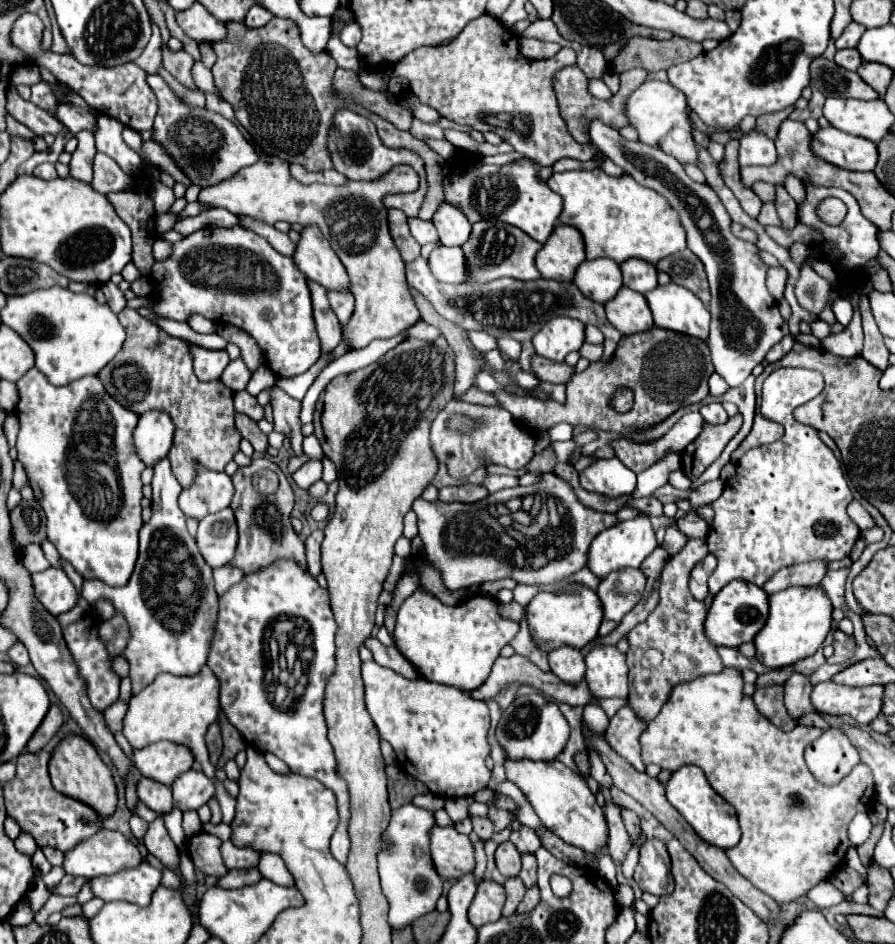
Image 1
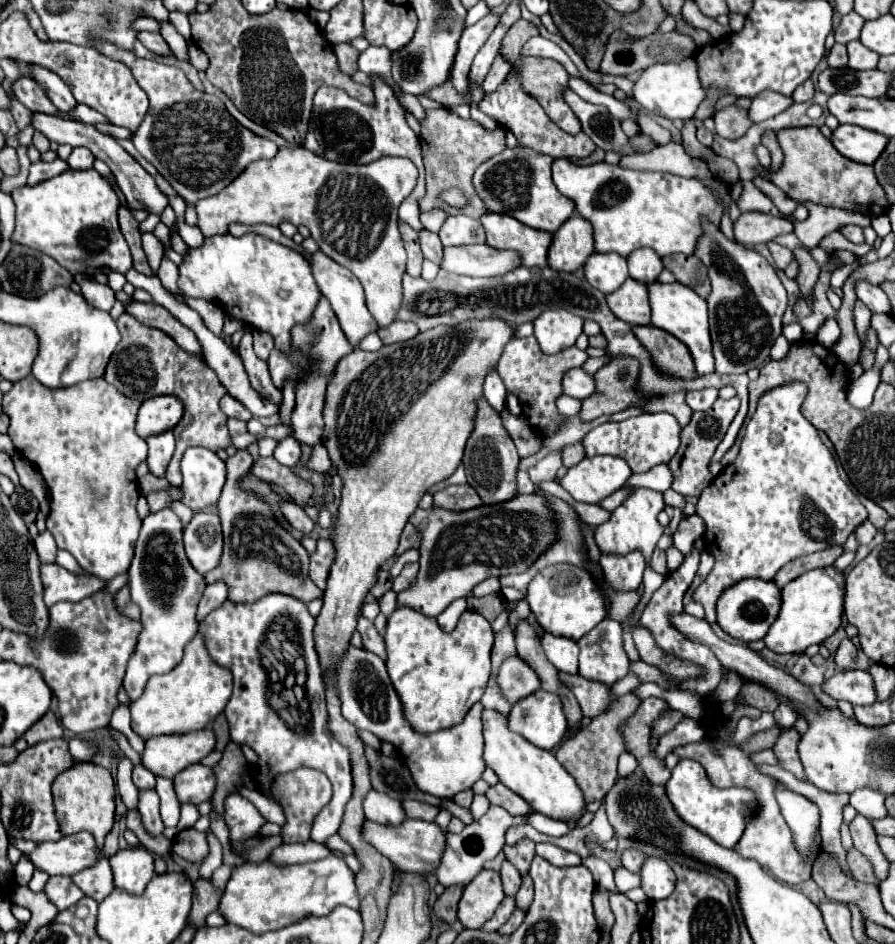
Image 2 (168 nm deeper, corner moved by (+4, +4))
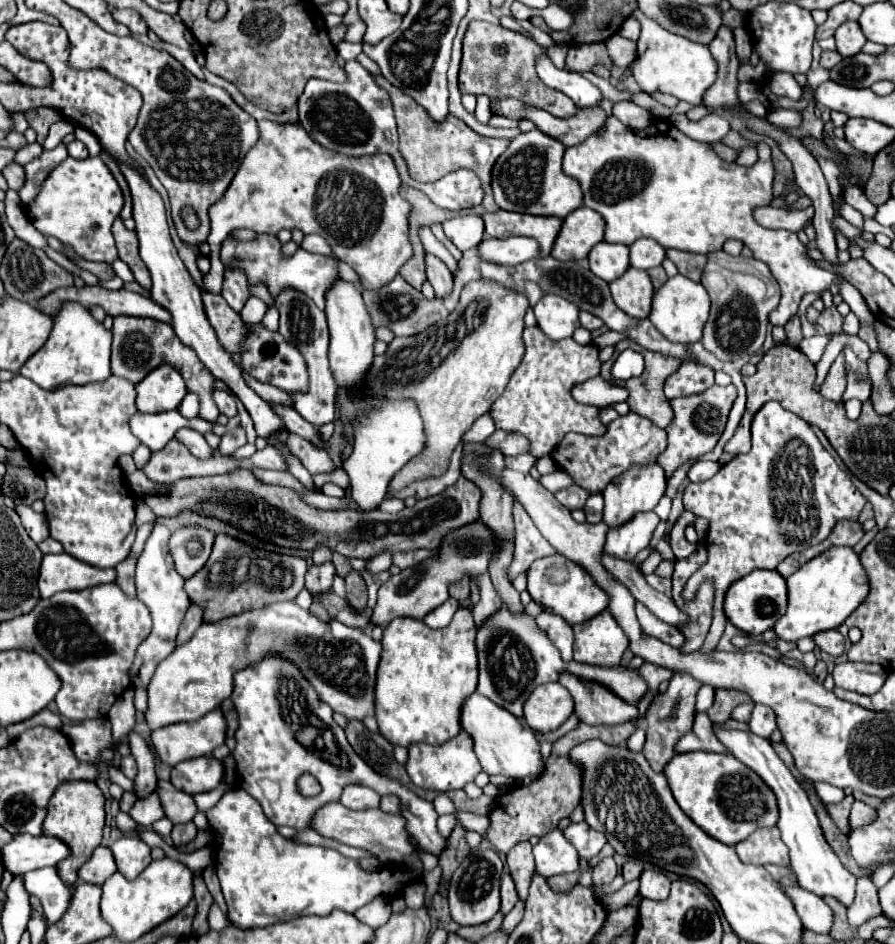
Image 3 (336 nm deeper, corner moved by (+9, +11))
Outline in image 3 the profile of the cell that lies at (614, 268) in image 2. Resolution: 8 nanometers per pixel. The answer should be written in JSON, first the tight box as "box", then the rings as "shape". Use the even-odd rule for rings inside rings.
{"box":[589,241,629,283],"shape":[[[601,241],[589,253],[589,265],[595,275],[611,283],[621,277],[629,267],[629,247]]]}

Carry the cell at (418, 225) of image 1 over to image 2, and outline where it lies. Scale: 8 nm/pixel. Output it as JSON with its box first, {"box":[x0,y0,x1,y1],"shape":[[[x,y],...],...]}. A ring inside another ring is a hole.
{"box":[418,228,442,264],"shape":[[[424,228],[424,230],[418,230],[418,238],[420,238],[420,246],[422,246],[422,252],[426,258],[430,258],[432,262],[440,264],[440,254],[442,254],[442,242],[438,238],[436,232]]]}

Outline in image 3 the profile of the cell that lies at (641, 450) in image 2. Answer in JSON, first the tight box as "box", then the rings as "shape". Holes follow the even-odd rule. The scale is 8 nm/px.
{"box":[551,411,667,495],"shape":[[[631,411],[629,415],[617,417],[613,423],[609,423],[607,433],[599,439],[575,433],[565,435],[563,441],[551,451],[551,457],[559,469],[571,475],[575,485],[583,487],[589,495],[595,495],[601,493],[611,483],[611,479],[619,477],[629,467],[657,461],[657,455],[663,453],[663,447],[667,447],[667,433],[661,427],[647,423],[647,419],[639,419],[639,415]]]}

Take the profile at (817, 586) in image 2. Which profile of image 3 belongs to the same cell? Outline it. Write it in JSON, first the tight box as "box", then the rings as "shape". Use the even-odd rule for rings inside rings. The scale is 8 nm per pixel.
{"box":[773,547,869,641],"shape":[[[831,547],[795,571],[787,579],[787,587],[789,609],[773,629],[785,641],[799,641],[801,637],[813,637],[819,631],[837,629],[867,599],[869,577],[859,555],[851,547]]]}

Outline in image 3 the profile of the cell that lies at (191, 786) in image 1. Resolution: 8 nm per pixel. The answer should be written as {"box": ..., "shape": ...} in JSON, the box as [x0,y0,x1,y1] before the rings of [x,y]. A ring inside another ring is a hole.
{"box":[171,757,225,795],"shape":[[[199,757],[199,759],[189,759],[183,763],[177,763],[171,771],[171,783],[175,789],[197,795],[215,789],[225,775],[225,767],[219,759],[215,757]]]}

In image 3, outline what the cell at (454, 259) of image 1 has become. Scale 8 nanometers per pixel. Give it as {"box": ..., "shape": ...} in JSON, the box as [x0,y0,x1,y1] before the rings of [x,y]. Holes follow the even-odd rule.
{"box":[479,237,539,265],"shape":[[[509,237],[509,239],[483,239],[479,245],[483,259],[503,265],[517,265],[529,259],[539,259],[539,243],[531,237]]]}

